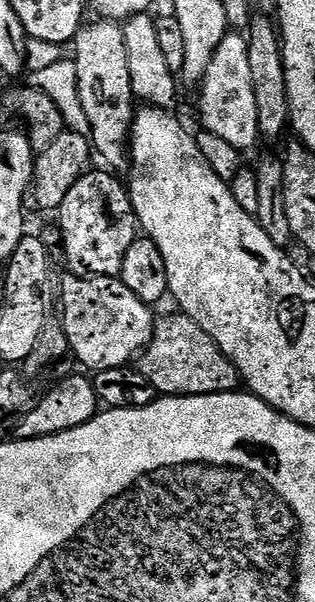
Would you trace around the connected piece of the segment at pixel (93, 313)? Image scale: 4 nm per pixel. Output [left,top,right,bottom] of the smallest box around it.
[61,276,157,373]

